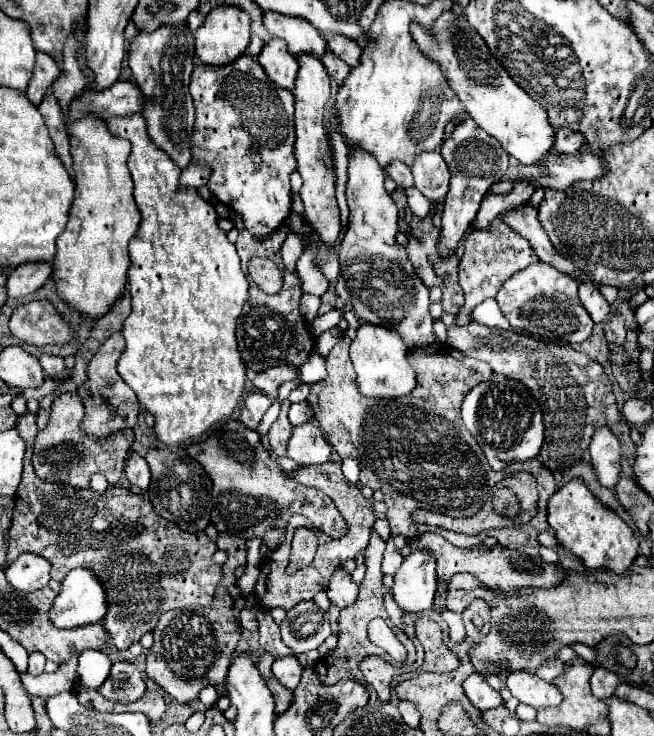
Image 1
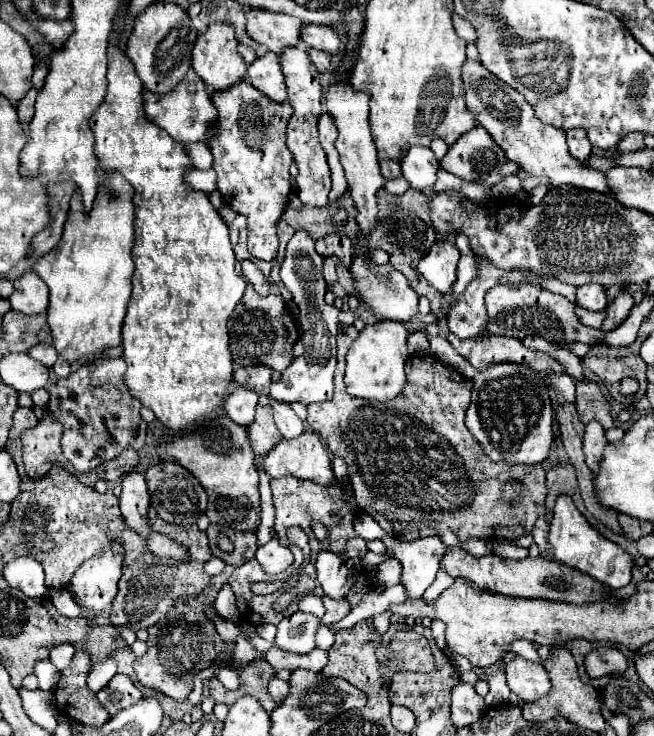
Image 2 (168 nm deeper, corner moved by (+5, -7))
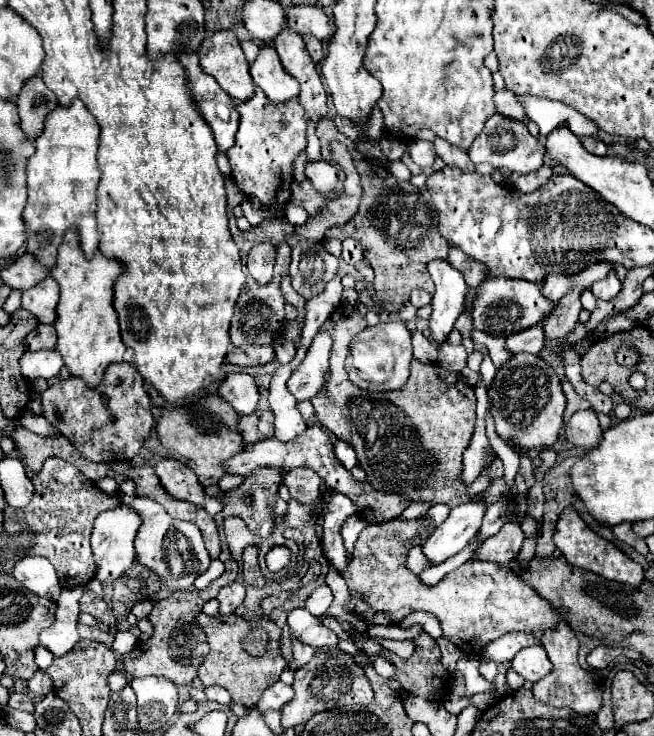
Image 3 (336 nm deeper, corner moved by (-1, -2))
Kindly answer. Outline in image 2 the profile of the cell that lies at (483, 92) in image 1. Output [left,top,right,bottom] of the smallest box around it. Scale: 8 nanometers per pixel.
[463,60,613,196]

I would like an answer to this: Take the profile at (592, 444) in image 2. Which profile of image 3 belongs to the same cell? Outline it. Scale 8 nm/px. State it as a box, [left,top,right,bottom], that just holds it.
[563,409,603,451]

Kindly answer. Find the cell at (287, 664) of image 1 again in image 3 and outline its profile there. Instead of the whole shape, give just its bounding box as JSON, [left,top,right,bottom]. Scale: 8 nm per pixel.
[259,681,293,711]

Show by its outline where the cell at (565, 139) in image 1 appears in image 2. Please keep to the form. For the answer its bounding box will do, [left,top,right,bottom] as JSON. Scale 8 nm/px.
[567,128,593,160]

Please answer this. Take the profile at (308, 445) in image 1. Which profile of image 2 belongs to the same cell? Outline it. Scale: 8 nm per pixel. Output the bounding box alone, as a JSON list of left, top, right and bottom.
[259,432,335,486]

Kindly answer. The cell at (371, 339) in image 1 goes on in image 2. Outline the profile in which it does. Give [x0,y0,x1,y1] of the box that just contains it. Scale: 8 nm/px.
[345,320,407,400]

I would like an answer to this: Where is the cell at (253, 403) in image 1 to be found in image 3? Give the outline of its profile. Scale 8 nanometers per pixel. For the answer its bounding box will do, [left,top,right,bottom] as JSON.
[219,373,259,415]

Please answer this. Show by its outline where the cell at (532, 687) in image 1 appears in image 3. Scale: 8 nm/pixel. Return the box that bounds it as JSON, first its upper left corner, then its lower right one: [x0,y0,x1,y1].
[511,647,553,683]

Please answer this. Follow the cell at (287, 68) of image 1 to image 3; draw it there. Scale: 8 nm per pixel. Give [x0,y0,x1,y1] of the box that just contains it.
[251,45,299,103]

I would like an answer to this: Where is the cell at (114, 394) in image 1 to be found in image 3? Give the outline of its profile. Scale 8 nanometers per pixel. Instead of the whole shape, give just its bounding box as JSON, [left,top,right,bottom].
[41,363,153,461]

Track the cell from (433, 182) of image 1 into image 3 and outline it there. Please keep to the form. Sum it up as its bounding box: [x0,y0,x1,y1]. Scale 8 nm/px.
[409,139,437,167]

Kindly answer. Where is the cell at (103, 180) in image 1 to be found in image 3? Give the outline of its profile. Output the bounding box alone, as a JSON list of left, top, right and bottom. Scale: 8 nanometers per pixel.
[51,229,125,387]

